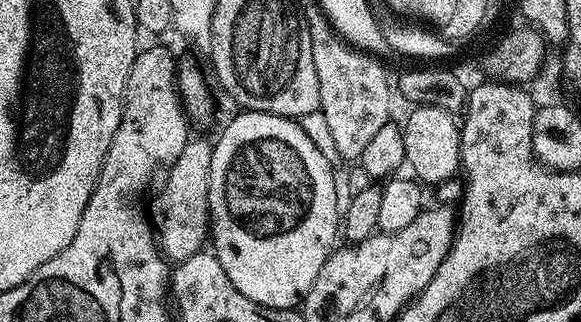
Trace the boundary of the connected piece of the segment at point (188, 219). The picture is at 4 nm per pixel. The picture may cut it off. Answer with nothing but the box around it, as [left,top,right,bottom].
[150,138,212,261]

